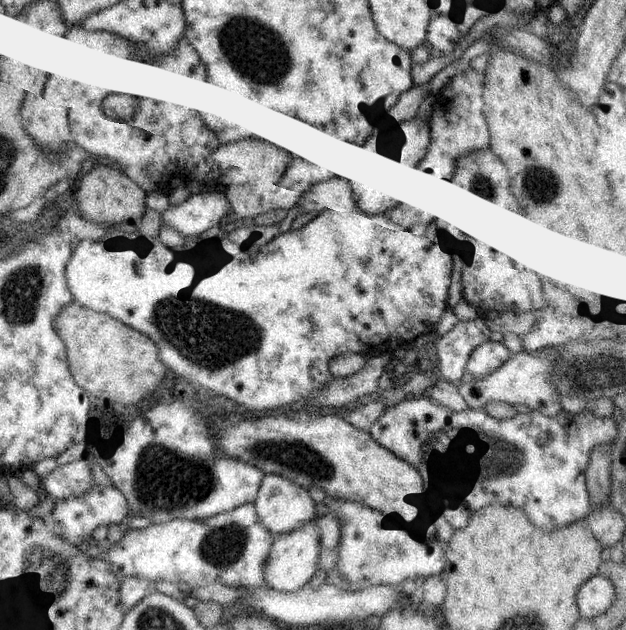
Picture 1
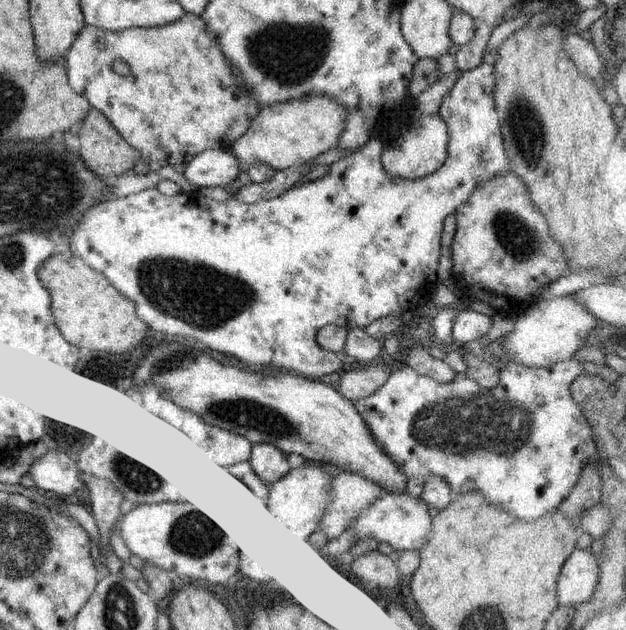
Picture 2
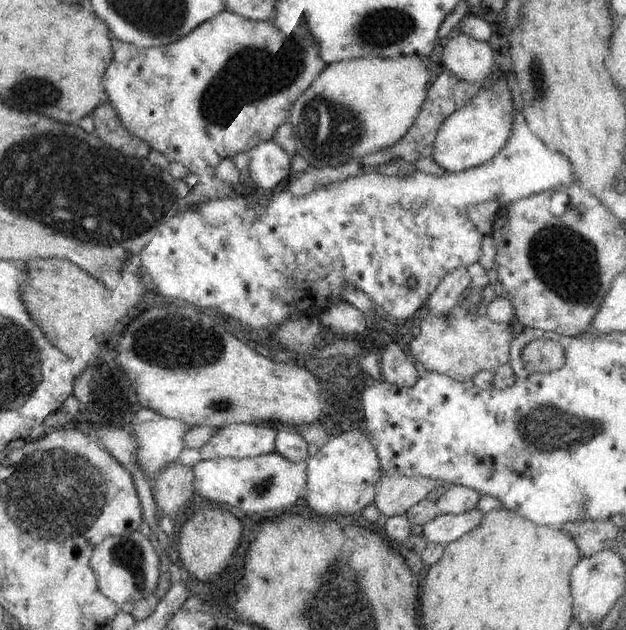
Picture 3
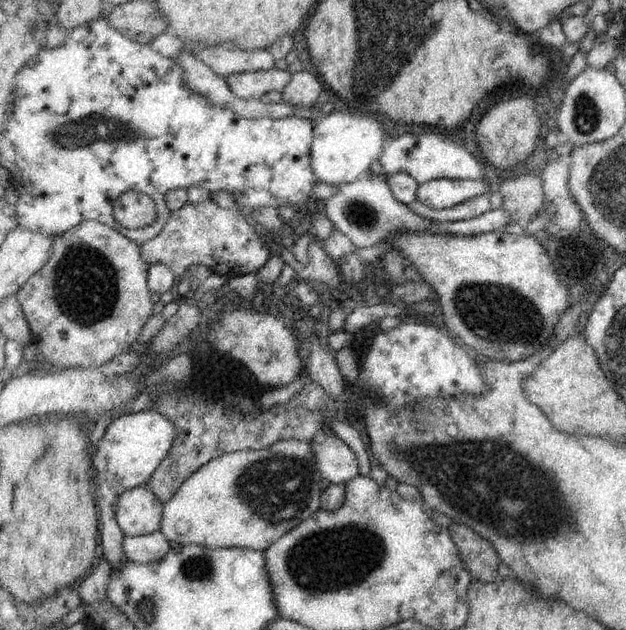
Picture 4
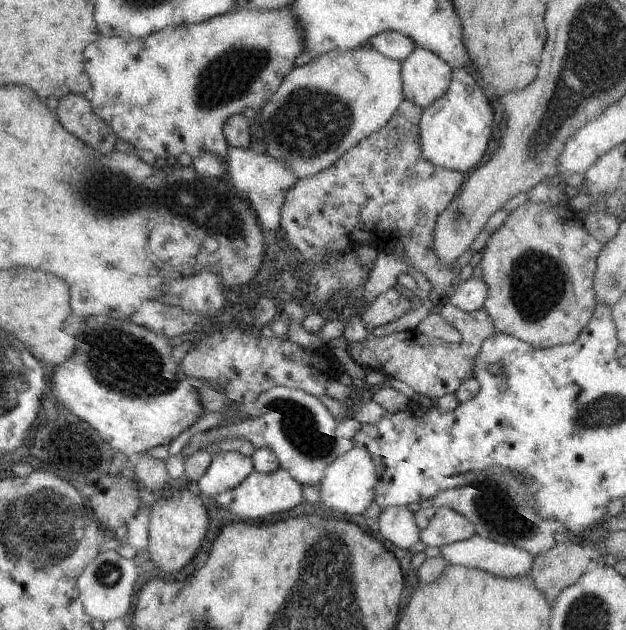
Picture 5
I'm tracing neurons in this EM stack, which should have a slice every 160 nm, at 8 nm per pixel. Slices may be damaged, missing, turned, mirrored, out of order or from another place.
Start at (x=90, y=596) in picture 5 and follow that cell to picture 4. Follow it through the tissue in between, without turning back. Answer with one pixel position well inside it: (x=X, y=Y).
(x=594, y=108)

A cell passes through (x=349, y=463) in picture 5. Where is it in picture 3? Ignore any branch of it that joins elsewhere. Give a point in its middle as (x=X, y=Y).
(x=341, y=478)

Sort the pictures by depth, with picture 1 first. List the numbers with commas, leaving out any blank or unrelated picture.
1, 2, 3, 4, 5

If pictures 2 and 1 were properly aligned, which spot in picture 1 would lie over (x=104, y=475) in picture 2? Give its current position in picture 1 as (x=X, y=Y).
(x=140, y=484)

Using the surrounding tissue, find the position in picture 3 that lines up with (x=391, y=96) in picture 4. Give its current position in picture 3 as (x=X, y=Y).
(x=320, y=525)

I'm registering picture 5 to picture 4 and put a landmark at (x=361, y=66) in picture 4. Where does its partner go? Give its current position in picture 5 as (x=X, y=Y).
(x=342, y=572)

